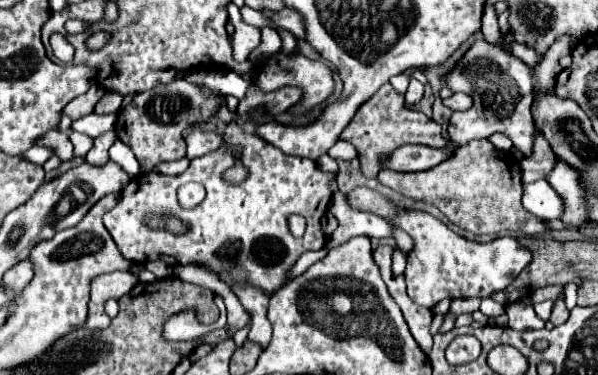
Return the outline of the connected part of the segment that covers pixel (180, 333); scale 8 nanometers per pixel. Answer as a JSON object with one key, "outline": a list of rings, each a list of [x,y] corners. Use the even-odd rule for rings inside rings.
{"outline":[[[219,295],[215,297],[215,305],[217,305],[219,311],[221,311],[221,315],[219,315],[219,319],[217,319],[215,323],[203,325],[203,323],[197,321],[197,317],[195,317],[193,313],[186,315],[187,311],[181,312],[171,316],[164,323],[163,337],[168,341],[175,342],[193,341],[196,338],[202,337],[205,333],[213,331],[213,329],[223,327],[223,325],[227,323],[227,313],[225,313],[225,303],[223,303],[223,299],[221,299]]]}

